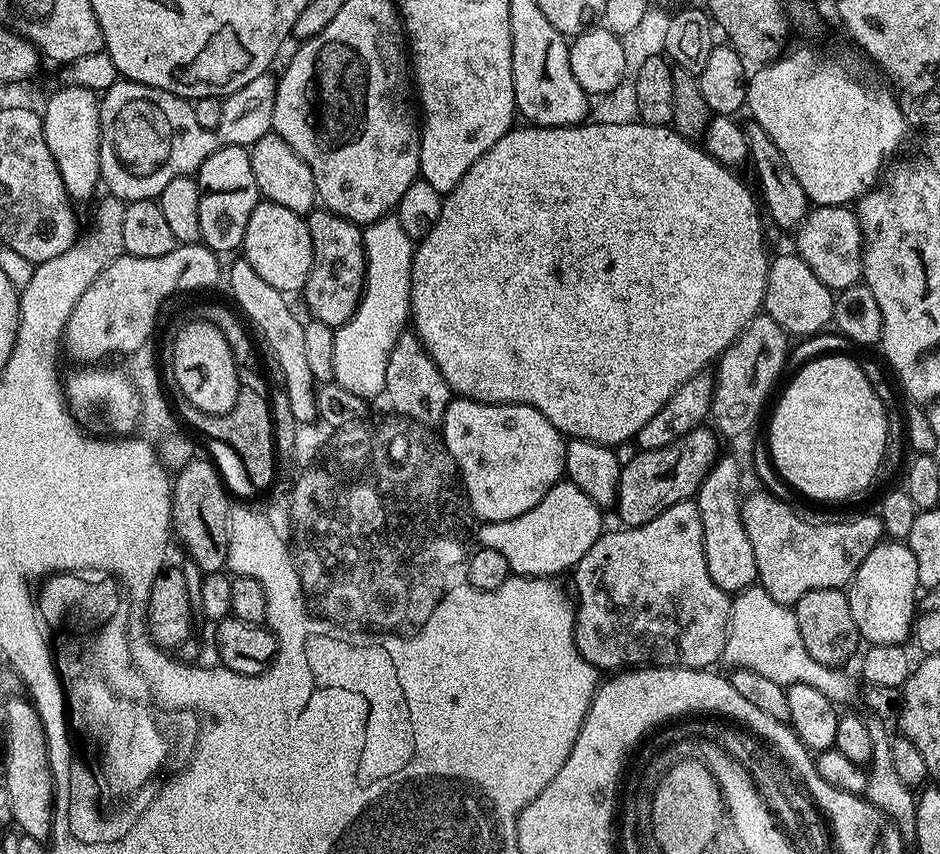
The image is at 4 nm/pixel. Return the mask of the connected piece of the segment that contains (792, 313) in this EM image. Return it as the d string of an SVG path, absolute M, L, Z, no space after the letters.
M788 250L785 256L771 257L763 311L771 320L778 322L778 326L782 326L789 337L812 336L822 331L827 324L829 327L833 323L835 305L833 289L827 288L822 278L818 278L818 274L814 274L814 270L810 270L810 266L806 266L804 259L797 256L795 251Z

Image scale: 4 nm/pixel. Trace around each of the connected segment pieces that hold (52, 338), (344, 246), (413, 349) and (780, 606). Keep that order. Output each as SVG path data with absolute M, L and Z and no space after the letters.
M111 194L104 196L96 212L98 230L85 240L84 237L79 239L70 250L57 258L36 265L30 282L19 291L19 326L14 348L20 348L20 340L24 340L24 348L48 348L48 344L61 343L69 316L82 294L106 265L123 255L122 227L127 203Z
M323 206L313 208L306 219L312 239L312 269L302 299L311 319L326 322L335 330L352 317L364 292L364 233L361 225Z
M406 330L398 338L394 350L390 354L390 362L386 362L386 397L392 403L391 411L397 416L414 420L417 424L436 430L444 423L446 406L453 399L454 393L448 387L442 370L432 361L432 355L425 352L424 344L415 331Z
M747 588L744 592L735 593L732 601L732 620L728 624L728 641L722 657L723 663L732 664L733 669L754 670L754 674L763 674L765 678L770 678L770 682L783 681L785 685L803 684L806 680L804 672L813 671L814 665L810 654L806 654L806 646L792 642L788 648L788 636L798 637L798 618L795 611L782 602L774 602L774 598L770 598L764 588Z

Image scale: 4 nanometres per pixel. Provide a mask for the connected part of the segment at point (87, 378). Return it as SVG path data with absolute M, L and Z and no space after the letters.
M80 366L62 387L69 412L81 428L92 434L107 434L112 438L128 438L133 435L136 423L141 423L141 392L135 389L132 378L123 367Z

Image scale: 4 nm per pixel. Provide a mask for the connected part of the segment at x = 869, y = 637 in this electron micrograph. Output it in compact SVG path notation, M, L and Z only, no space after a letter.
M891 538L874 546L870 554L866 554L866 562L858 566L851 584L846 591L850 602L850 614L854 614L854 626L858 626L861 637L869 645L905 643L904 639L911 637L914 632L914 621L918 615L918 564L914 554L909 550L907 543Z

